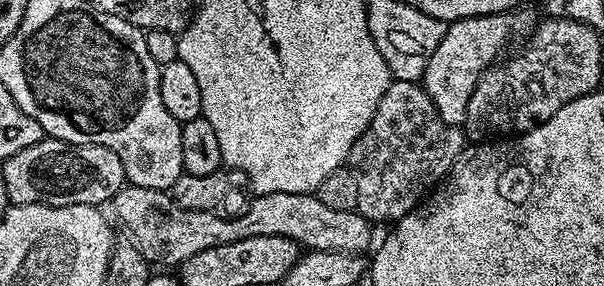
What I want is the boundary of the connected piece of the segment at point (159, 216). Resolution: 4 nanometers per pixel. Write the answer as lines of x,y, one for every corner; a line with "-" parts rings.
126,186
120,188
113,195
111,207
113,207
114,214
117,215
118,222
125,227
125,232
129,235
126,237
140,250
143,258
153,266
157,266
157,264
180,266
183,262
187,262
187,258
193,257
194,254
200,254
203,250
211,250
215,246
223,246
236,240
255,238
256,236
291,238
302,249
314,252
365,254
370,251
371,245
374,243
372,232
374,229
371,227
370,221
365,220
360,212
330,210
328,206
323,206
323,202
319,202
319,198
315,194
307,192
303,194
267,194
266,196
257,196
254,201
254,204
246,212
241,212
238,216
233,216
228,220
225,216
217,216
221,214
216,211
187,210
183,206
179,206
168,191
159,188

